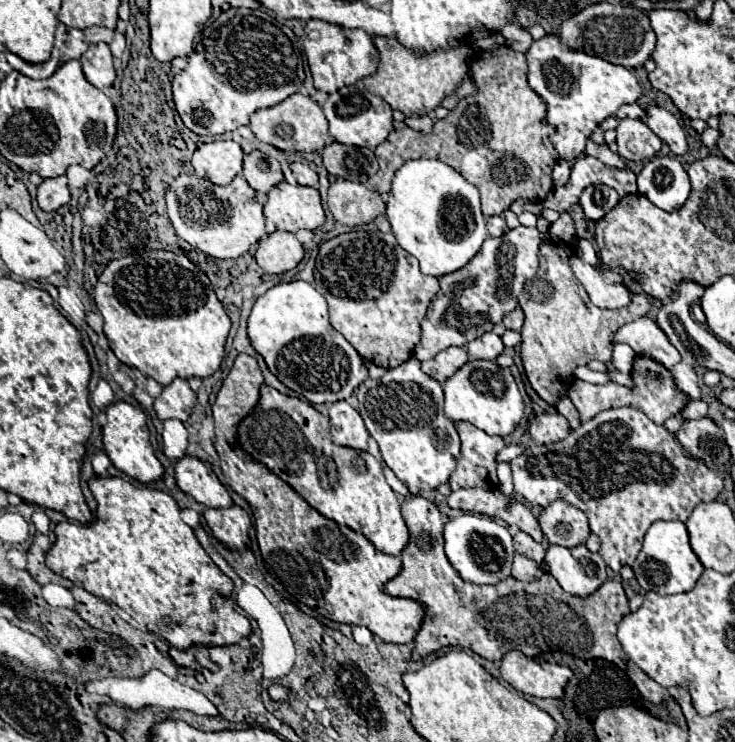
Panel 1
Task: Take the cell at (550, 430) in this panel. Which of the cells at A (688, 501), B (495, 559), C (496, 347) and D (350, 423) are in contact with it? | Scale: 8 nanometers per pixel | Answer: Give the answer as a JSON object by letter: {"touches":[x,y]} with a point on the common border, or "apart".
{"A":{"touches":[552,442]},"B":"apart","C":"apart","D":"apart"}

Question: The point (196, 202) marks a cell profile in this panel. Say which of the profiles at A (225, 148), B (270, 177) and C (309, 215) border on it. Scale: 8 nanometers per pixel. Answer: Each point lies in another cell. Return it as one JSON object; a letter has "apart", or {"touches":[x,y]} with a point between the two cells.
{"A":{"touches":[212,181]},"B":{"touches":[250,185]},"C":{"touches":[262,208]}}

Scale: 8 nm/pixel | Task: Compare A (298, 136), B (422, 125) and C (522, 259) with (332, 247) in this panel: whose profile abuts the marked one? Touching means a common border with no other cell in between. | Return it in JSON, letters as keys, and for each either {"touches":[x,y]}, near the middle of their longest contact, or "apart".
{"A":"apart","B":"apart","C":{"touches":[425,315]}}

